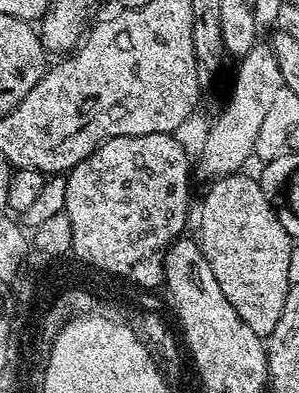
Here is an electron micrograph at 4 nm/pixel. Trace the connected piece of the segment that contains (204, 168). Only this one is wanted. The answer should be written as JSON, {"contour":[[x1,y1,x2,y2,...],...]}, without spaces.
{"contour":[[257,41,252,49,240,60,233,83,233,95,230,97,201,147,201,157,195,163,195,175,206,181,218,180,227,175,240,172,247,159,254,154,254,141,259,126,275,99,276,92,283,88,280,56,263,41]]}

